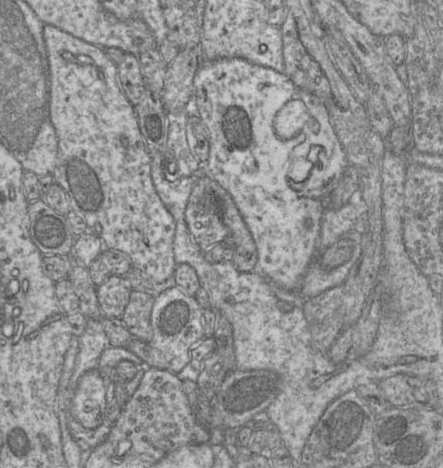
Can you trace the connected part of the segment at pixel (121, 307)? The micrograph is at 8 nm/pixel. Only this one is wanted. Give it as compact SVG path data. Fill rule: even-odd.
M111 275L97 287L97 297L103 315L107 318L121 318L129 302L132 289L123 278Z

